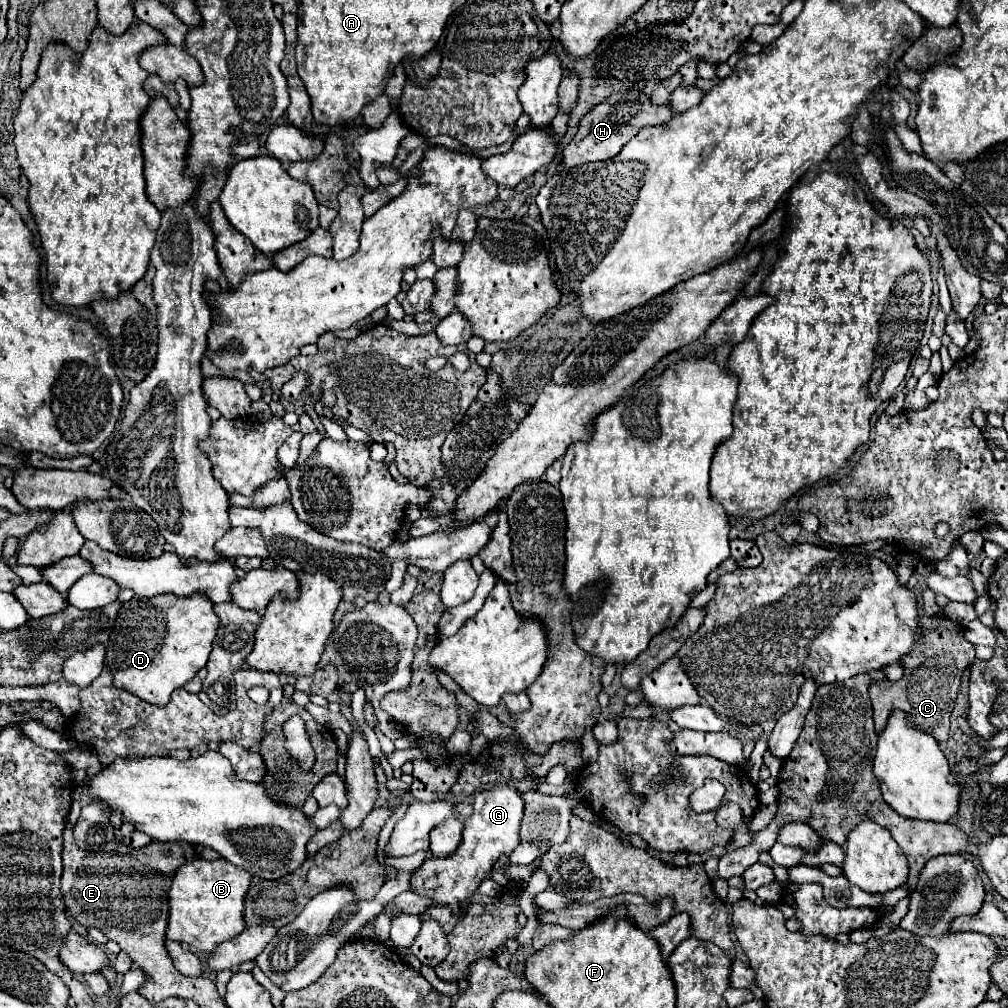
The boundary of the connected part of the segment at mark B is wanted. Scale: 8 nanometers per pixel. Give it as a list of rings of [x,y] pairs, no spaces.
[[[195,858],[181,866],[169,888],[169,920],[167,920],[167,938],[187,944],[199,954],[213,952],[221,942],[227,942],[245,930],[241,918],[245,894],[251,886],[251,874],[241,866],[219,860]]]

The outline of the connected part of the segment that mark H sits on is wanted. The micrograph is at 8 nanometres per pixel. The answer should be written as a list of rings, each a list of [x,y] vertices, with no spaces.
[[[633,84],[631,90],[609,96],[603,104],[595,106],[581,120],[581,126],[579,126],[575,138],[561,152],[563,154],[561,162],[567,168],[573,168],[573,166],[581,166],[581,164],[597,162],[597,160],[609,160],[609,158],[617,156],[621,146],[625,146],[625,142],[629,142],[641,128],[661,126],[661,124],[669,122],[671,116],[673,116],[673,110],[667,110],[667,106],[653,106],[647,100],[647,96],[641,92],[641,86]]]

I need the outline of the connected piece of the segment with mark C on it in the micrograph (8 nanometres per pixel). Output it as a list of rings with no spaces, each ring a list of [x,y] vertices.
[[[923,616],[921,624],[921,638],[911,648],[911,652],[901,658],[905,676],[899,682],[873,682],[869,688],[869,696],[873,702],[873,720],[875,730],[881,732],[887,726],[887,718],[895,710],[903,710],[907,714],[909,726],[931,734],[937,742],[945,742],[949,736],[949,718],[957,698],[957,690],[961,684],[963,672],[975,662],[975,648],[963,638],[963,628],[957,622],[945,616]]]

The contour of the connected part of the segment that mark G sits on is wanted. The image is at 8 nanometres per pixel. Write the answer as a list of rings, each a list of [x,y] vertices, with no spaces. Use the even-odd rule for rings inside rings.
[[[493,784],[477,792],[473,814],[463,822],[463,840],[457,850],[449,856],[431,856],[431,862],[423,862],[411,876],[411,890],[429,898],[433,904],[447,904],[453,914],[459,914],[461,904],[473,896],[483,878],[491,872],[495,860],[517,848],[521,810],[523,798],[513,786]]]

